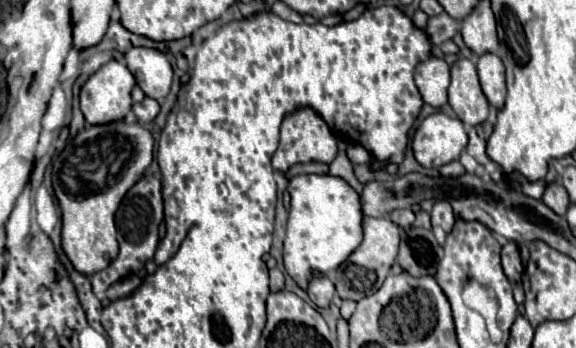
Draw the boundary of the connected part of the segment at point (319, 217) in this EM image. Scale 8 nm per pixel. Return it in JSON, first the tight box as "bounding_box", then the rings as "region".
{"bounding_box":[283,174,363,290],"region":[[[329,174],[295,176],[289,182],[289,194],[291,194],[291,210],[287,222],[287,236],[283,242],[283,264],[287,274],[295,280],[295,284],[301,290],[307,290],[307,282],[311,282],[311,274],[327,274],[331,268],[339,268],[362,242],[363,214],[359,204],[359,194],[343,178],[333,178]]]}

